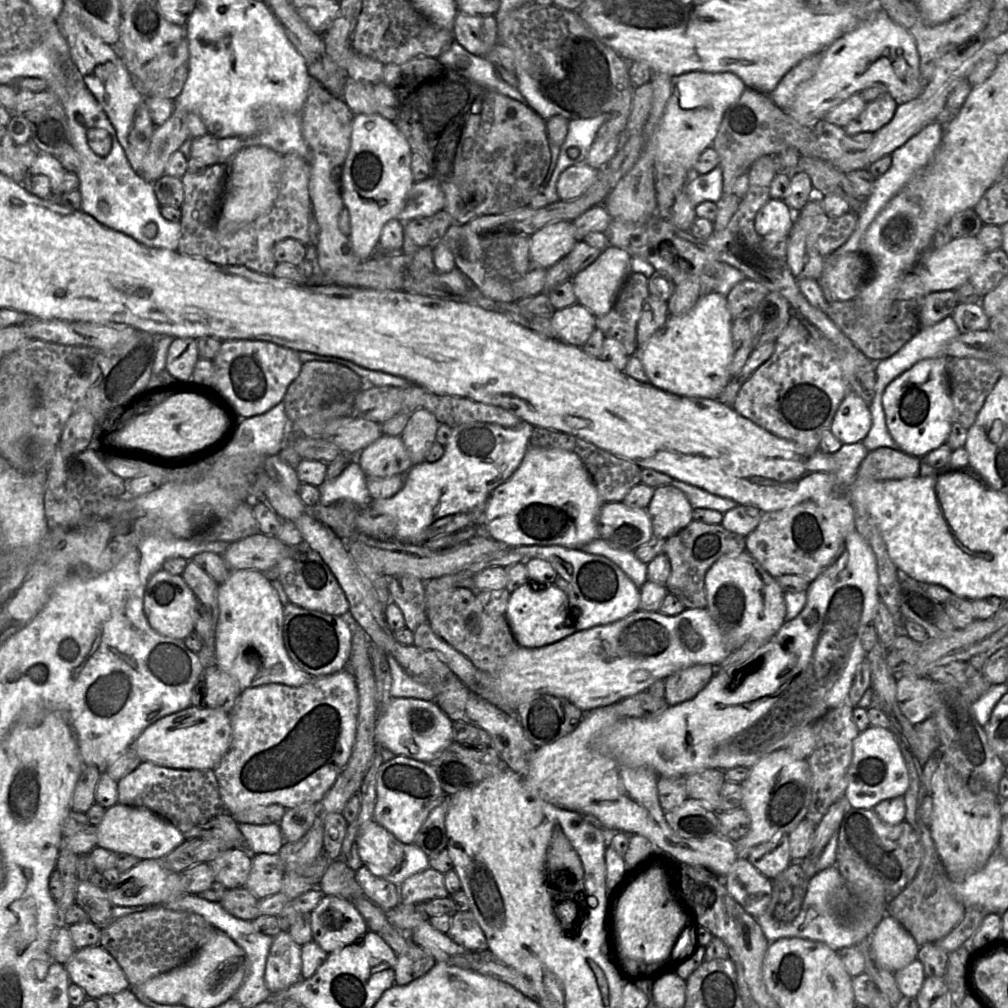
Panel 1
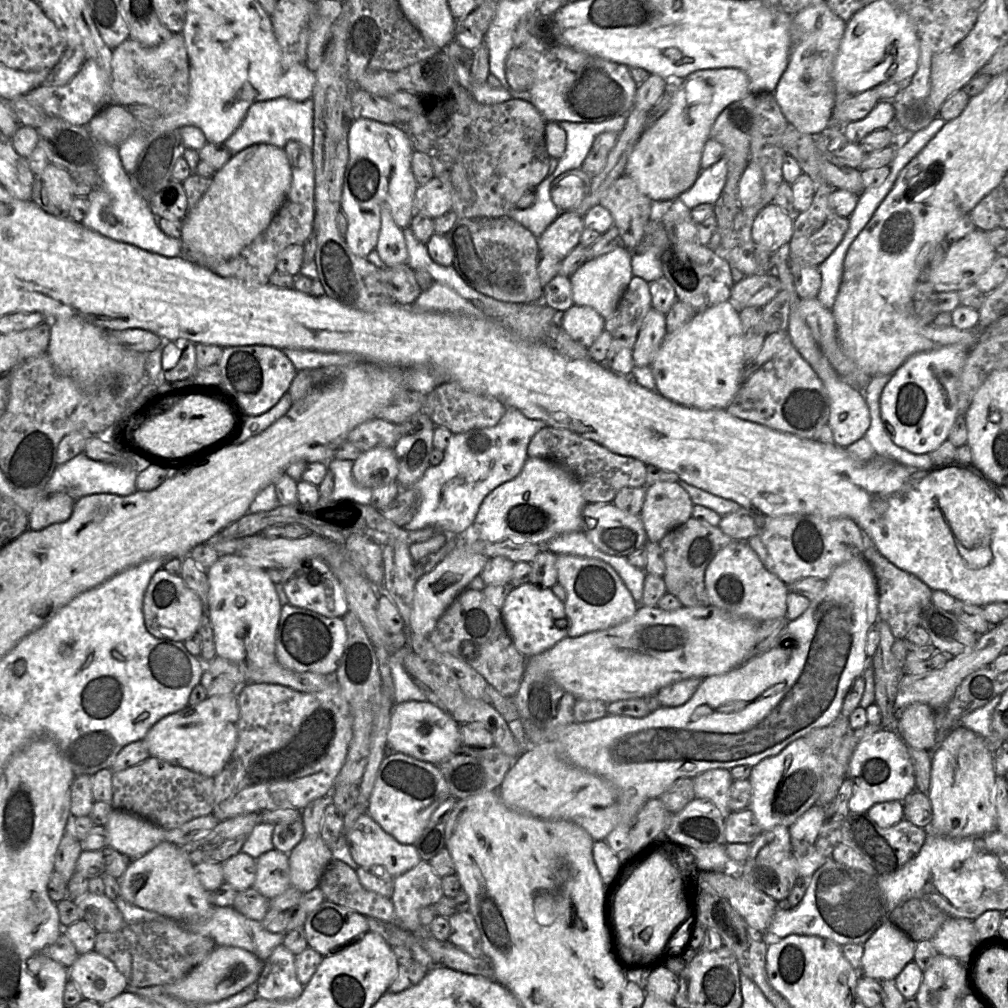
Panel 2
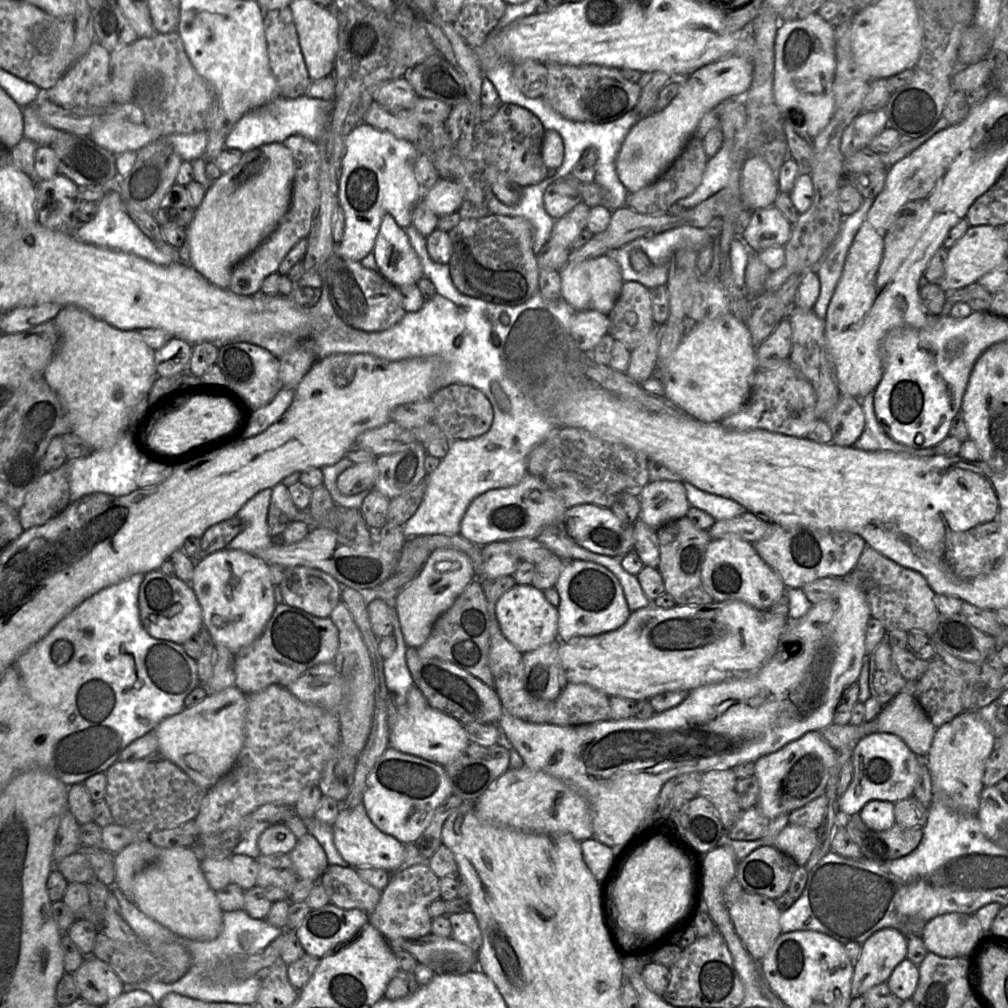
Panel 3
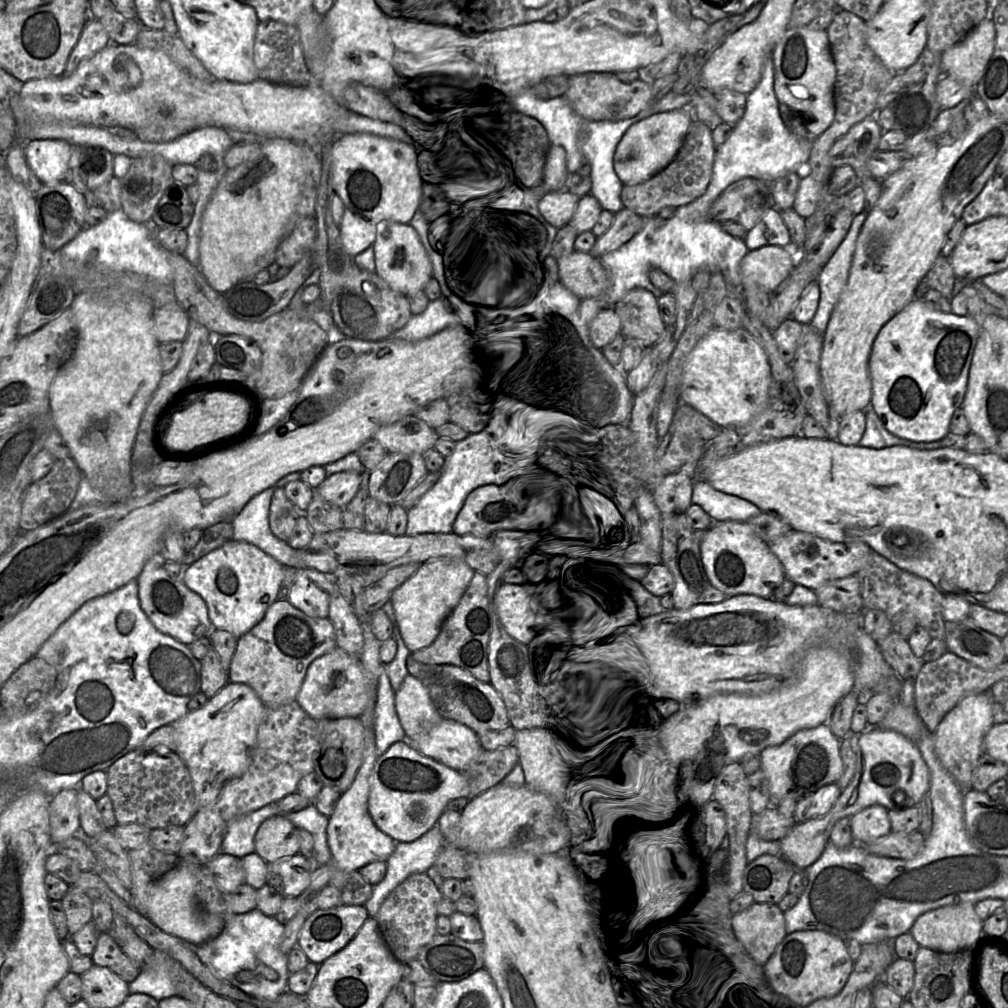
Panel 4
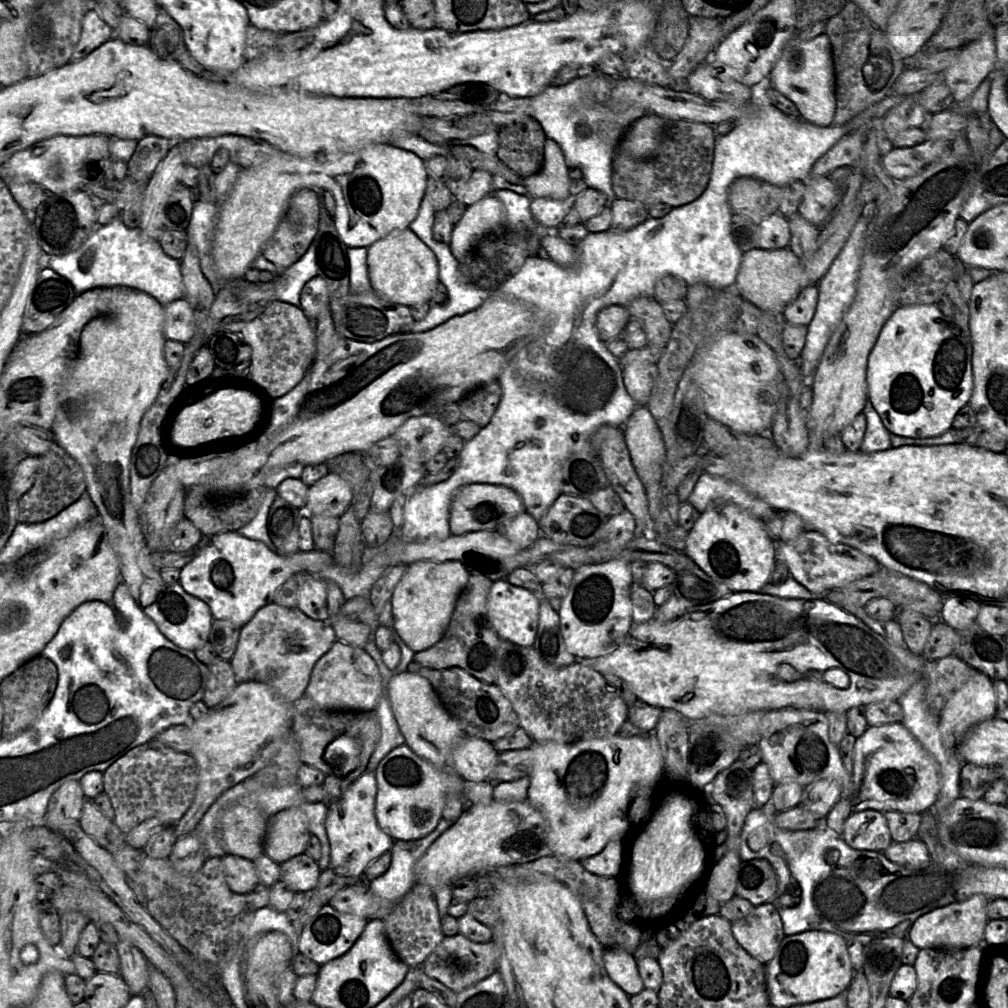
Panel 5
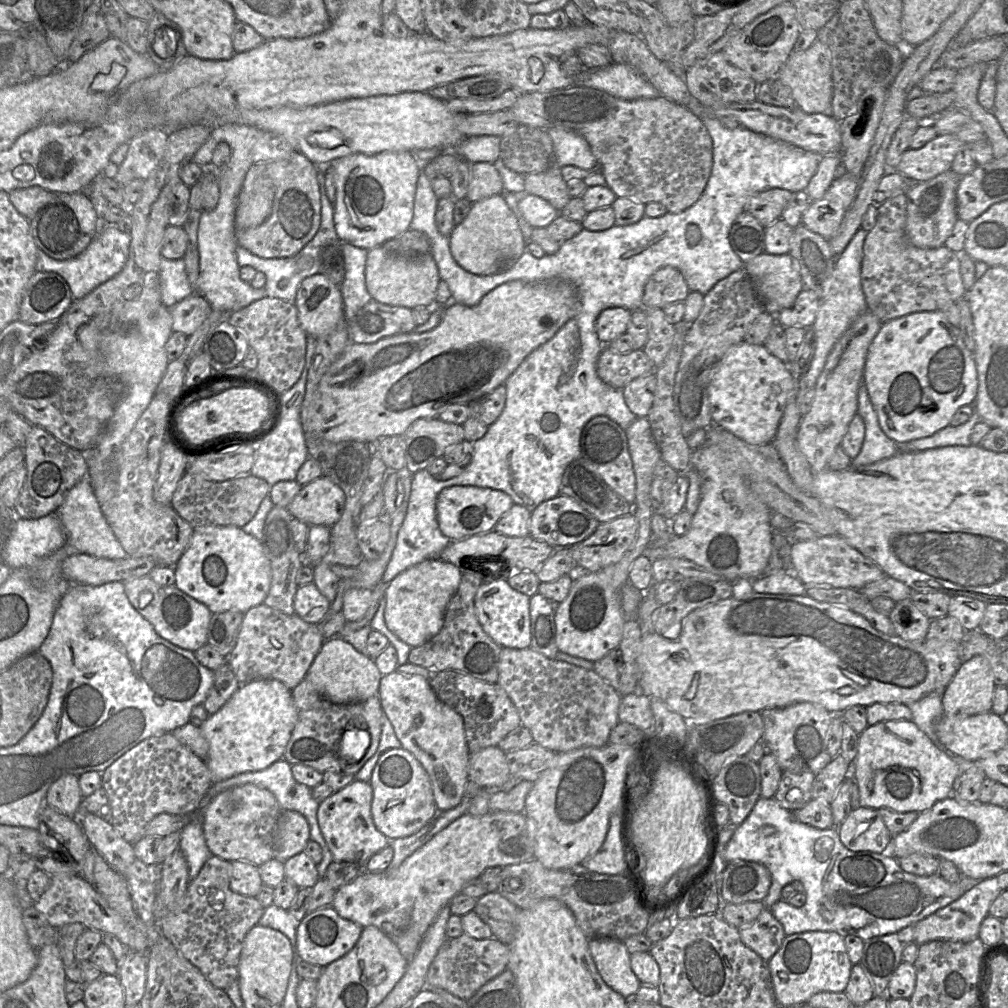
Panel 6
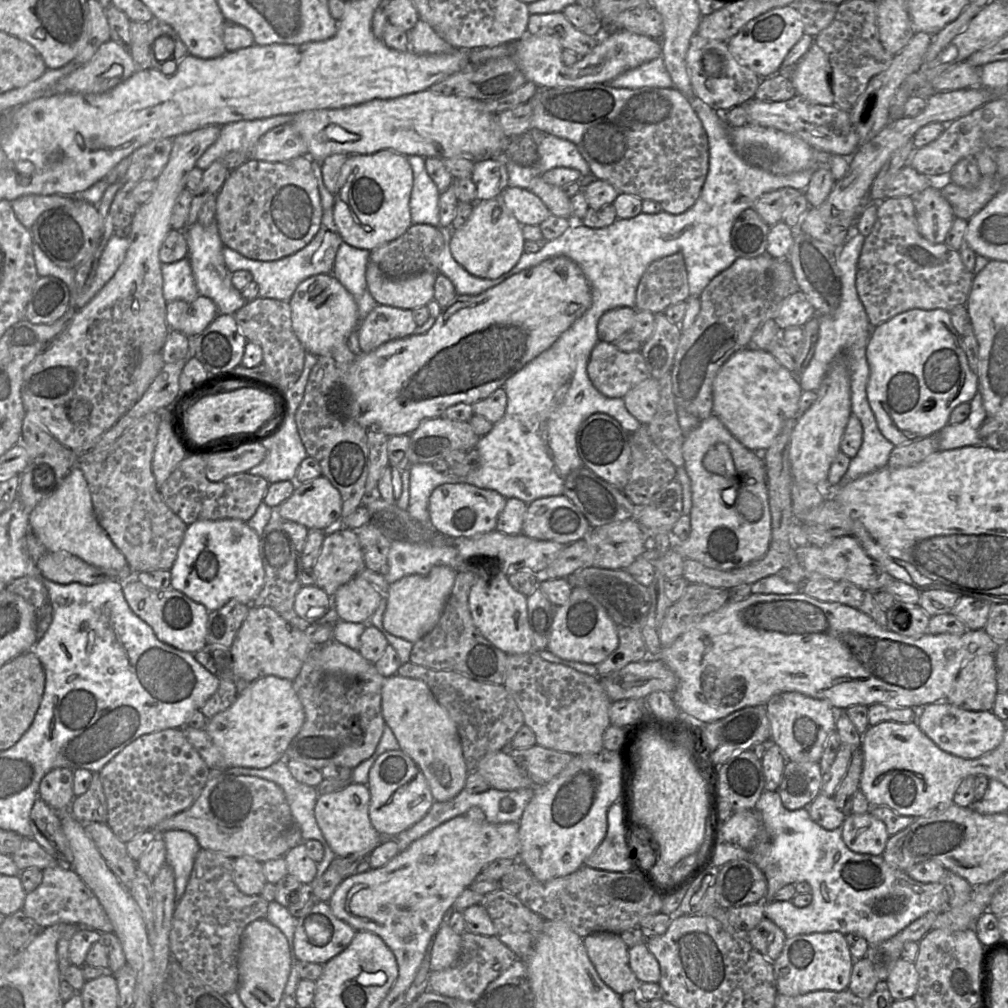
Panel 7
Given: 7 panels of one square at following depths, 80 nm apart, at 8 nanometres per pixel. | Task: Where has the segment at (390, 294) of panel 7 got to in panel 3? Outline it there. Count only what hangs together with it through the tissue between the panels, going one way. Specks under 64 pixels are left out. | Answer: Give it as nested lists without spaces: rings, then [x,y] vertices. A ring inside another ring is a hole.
[[[390,214],[382,217],[373,251],[378,271],[396,287],[417,283],[424,276],[406,229],[400,227]]]

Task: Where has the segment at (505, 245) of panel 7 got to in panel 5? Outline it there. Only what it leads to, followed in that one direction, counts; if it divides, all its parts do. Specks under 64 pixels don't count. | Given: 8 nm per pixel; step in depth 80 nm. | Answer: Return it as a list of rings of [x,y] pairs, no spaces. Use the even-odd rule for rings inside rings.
[[[493,194],[468,205],[463,217],[453,228],[449,244],[453,256],[459,263],[465,261],[478,241],[505,226],[505,207]]]

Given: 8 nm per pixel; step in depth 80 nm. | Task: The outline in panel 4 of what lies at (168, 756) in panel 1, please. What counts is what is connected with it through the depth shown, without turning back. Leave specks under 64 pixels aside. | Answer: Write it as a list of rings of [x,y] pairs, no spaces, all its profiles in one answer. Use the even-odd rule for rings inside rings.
[[[229,682],[215,696],[196,711],[189,711],[184,717],[169,724],[175,730],[174,752],[187,766],[194,786],[197,809],[214,802],[223,787],[232,779],[240,777],[251,763],[251,752],[255,746],[259,725],[267,711],[266,705],[248,685]]]

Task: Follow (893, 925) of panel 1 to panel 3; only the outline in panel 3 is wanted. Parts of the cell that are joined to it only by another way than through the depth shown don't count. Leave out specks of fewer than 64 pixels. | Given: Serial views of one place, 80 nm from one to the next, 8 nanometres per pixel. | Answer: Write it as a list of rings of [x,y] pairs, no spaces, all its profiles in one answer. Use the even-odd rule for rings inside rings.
[[[896,928],[876,931],[862,945],[858,960],[854,964],[851,982],[852,999],[863,995],[875,985],[886,983],[895,967],[907,957],[907,937]]]

